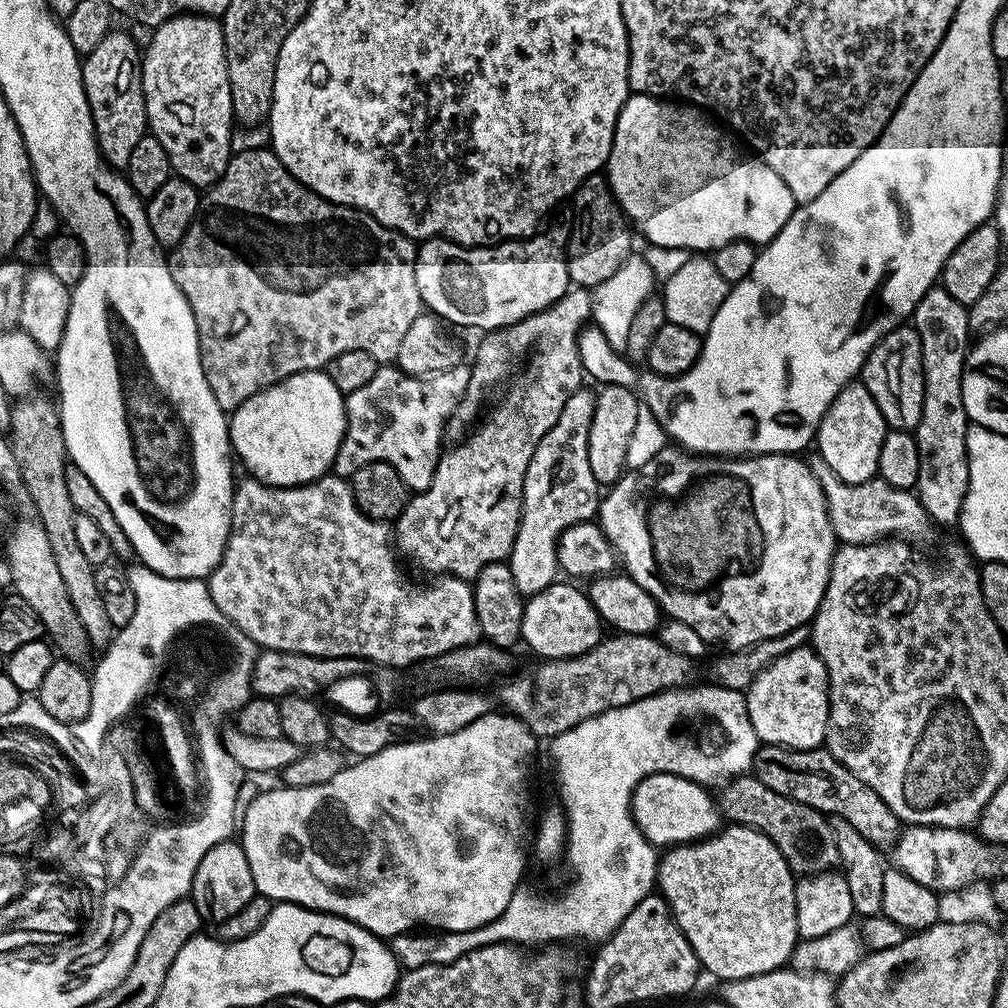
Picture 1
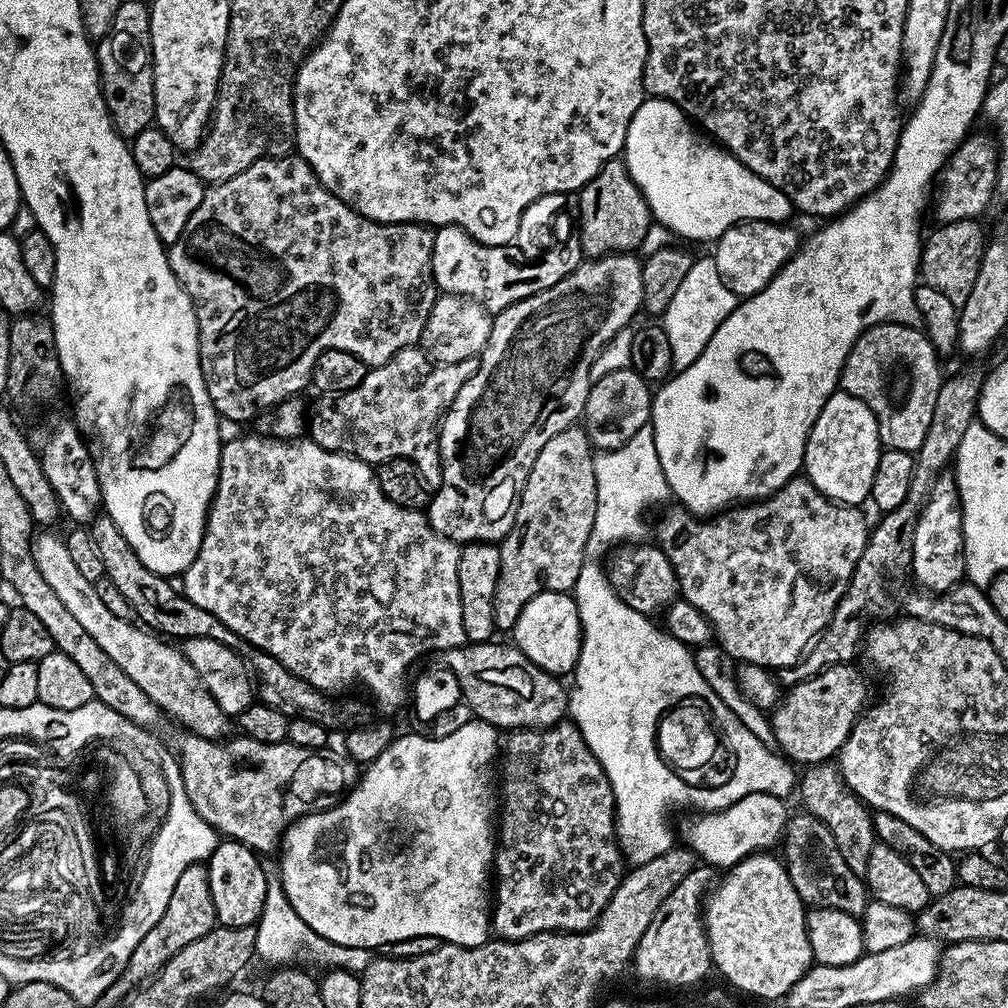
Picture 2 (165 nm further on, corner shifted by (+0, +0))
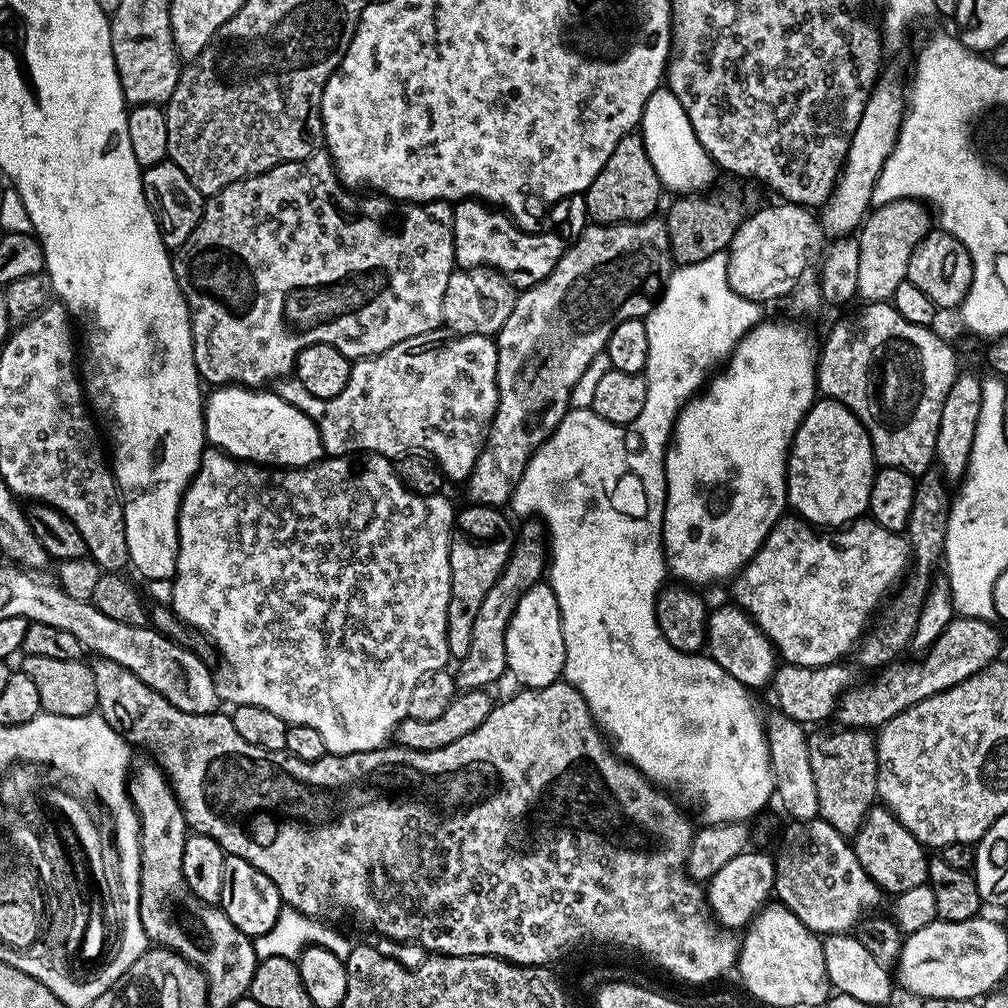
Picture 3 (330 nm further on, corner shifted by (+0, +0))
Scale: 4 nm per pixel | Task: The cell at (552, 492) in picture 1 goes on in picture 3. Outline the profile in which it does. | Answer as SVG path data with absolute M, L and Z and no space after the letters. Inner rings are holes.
M528 522L523 529L518 532L518 539L512 545L512 553L494 586L490 586L490 591L486 593L486 598L482 598L482 606L478 609L478 614L474 617L474 631L470 633L470 650L464 660L459 661L455 669L456 687L460 690L467 689L487 689L499 678L508 672L506 662L506 646L504 645L504 635L508 629L510 618L526 590L530 586L541 583L546 572L546 532L539 523Z

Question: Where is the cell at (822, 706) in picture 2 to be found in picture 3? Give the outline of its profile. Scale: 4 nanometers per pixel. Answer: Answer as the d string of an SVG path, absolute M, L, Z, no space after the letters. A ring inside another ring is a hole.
M956 616L950 626L937 631L936 641L917 664L893 662L883 669L881 676L884 677L881 680L849 688L836 705L835 723L845 728L879 730L886 722L890 722L890 718L902 714L907 708L914 707L934 694L950 690L986 666L997 663L1001 659L1000 647L1004 640L994 625L992 620Z

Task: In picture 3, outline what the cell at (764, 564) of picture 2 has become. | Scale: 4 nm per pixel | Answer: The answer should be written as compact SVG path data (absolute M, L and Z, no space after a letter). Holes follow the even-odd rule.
M785 514L772 527L754 558L731 581L731 599L770 638L783 663L826 666L843 661L847 657L844 655L847 652L849 655L860 643L882 601L889 595L888 587L905 579L911 562L912 545L907 535L886 530L877 520L861 518L835 530L817 530L807 520Z

